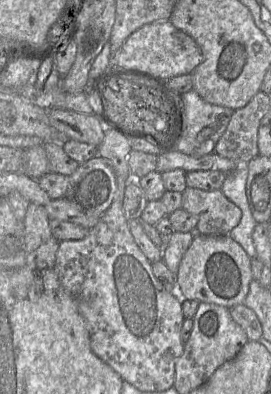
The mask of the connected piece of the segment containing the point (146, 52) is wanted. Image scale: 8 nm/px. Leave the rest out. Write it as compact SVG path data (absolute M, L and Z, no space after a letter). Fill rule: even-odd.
M158 20L143 25L124 41L115 55L111 54L111 67L133 68L164 80L191 74L201 62L202 54L198 44L191 36L177 29L170 20Z

